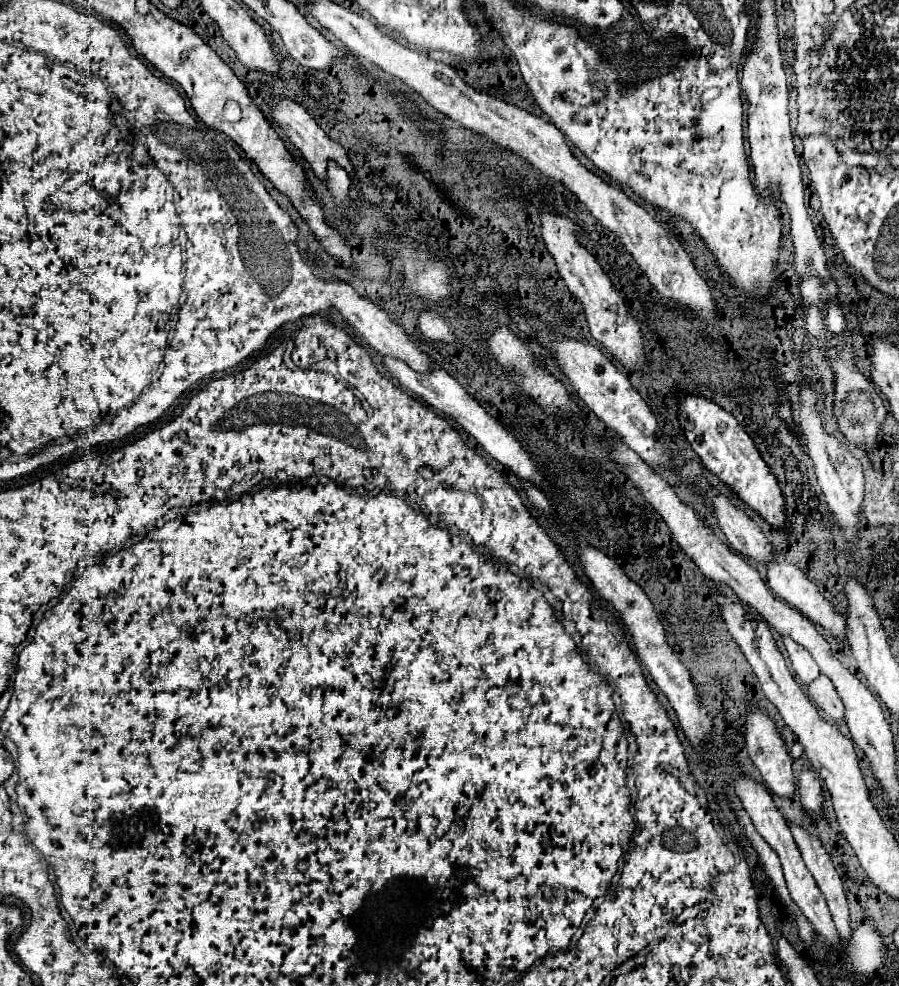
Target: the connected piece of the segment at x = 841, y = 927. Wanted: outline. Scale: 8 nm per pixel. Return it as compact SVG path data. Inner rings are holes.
M791 827L795 843L799 845L799 851L803 855L803 861L807 865L807 869L811 871L811 875L817 881L817 887L821 889L821 893L827 899L829 911L833 915L835 927L841 935L843 941L849 941L853 935L851 929L851 917L849 917L849 903L843 891L843 883L841 877L837 875L829 853L825 851L825 847L819 843L817 837L809 835L805 829L801 827Z

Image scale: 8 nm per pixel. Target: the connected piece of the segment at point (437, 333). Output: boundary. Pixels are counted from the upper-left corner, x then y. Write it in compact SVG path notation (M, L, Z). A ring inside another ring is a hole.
M423 311L419 315L419 327L421 333L427 339L437 339L437 341L453 341L453 333L449 325L443 321L443 317L435 311Z

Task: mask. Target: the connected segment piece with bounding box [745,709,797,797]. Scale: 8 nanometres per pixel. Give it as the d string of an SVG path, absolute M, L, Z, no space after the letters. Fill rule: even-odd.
M751 709L749 717L747 717L747 731L745 731L745 749L749 753L749 757L753 759L755 767L759 769L765 785L773 791L773 795L777 797L793 797L797 791L797 783L795 783L795 775L793 775L793 759L781 739L781 735L775 731L773 721L759 709Z

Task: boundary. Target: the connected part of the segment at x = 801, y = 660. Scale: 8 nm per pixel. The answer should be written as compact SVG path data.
M789 637L783 639L785 641L785 649L787 649L787 657L791 661L791 667L795 671L795 675L805 683L809 685L811 681L815 681L821 673L819 673L819 667L817 663L813 661L813 657L795 641L791 641Z

